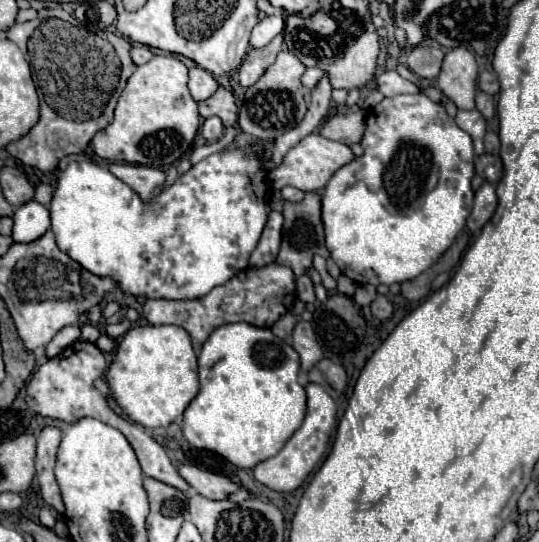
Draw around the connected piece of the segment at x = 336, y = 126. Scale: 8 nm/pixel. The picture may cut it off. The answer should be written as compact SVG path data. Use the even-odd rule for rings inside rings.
M358 109L358 111L346 113L346 115L330 117L322 125L320 135L326 139L332 139L332 141L340 141L344 145L352 145L362 139L364 129L366 129L366 113L362 109Z

